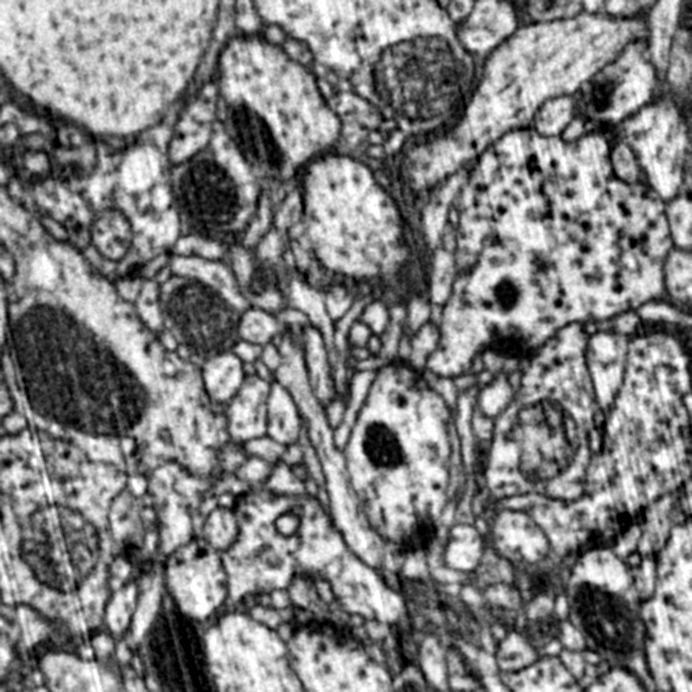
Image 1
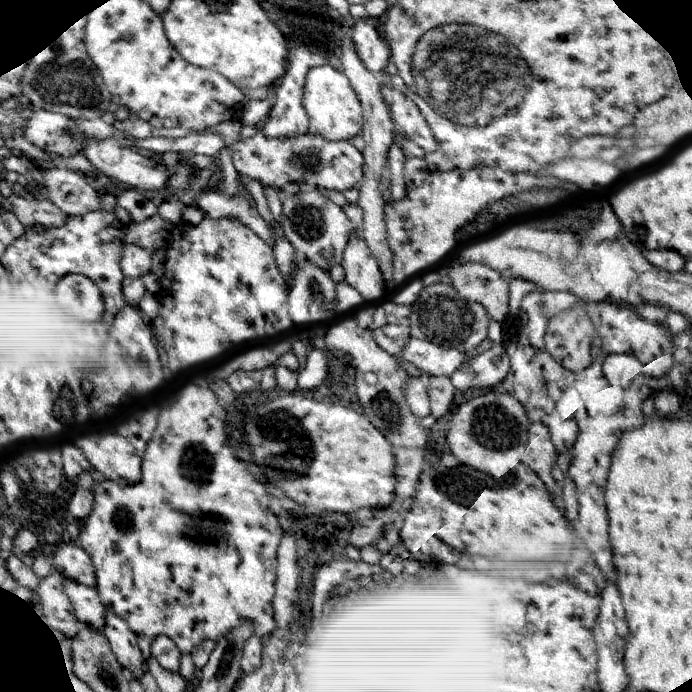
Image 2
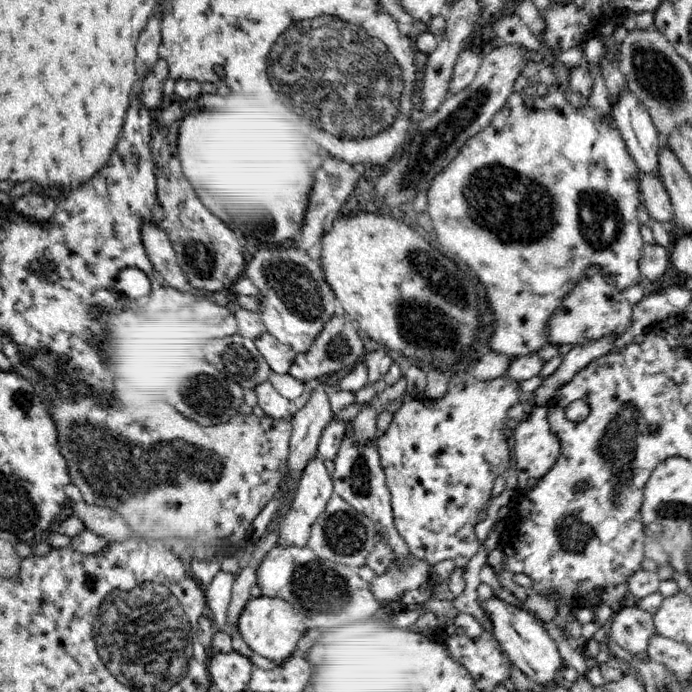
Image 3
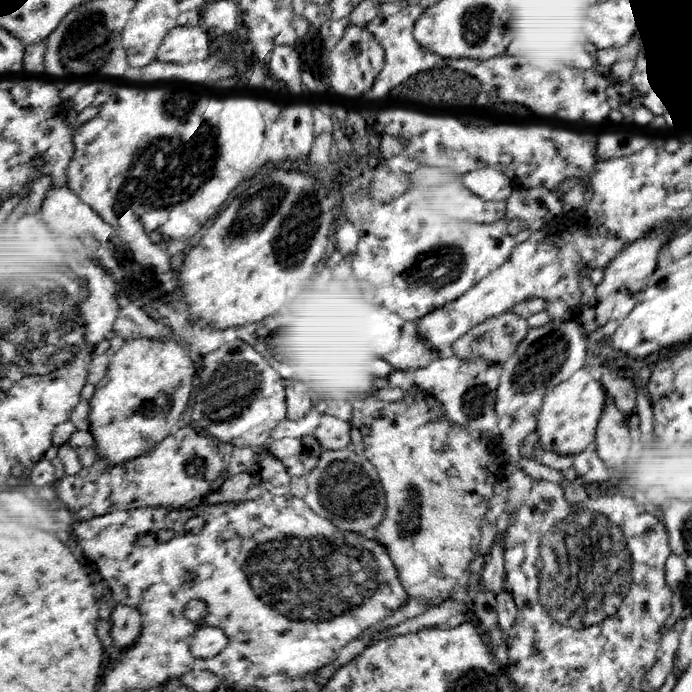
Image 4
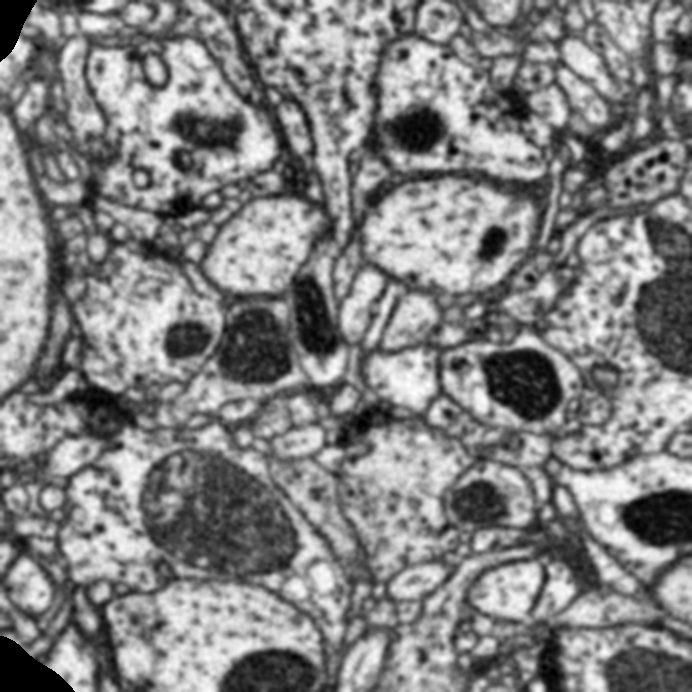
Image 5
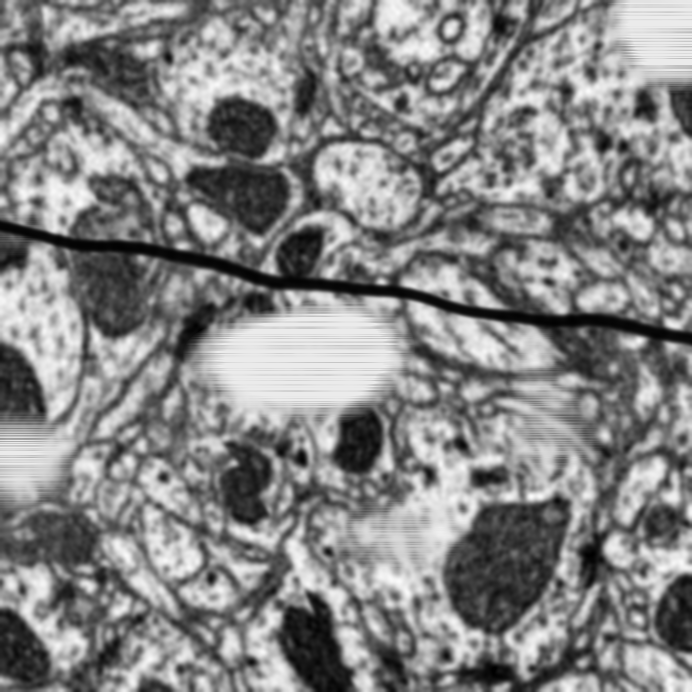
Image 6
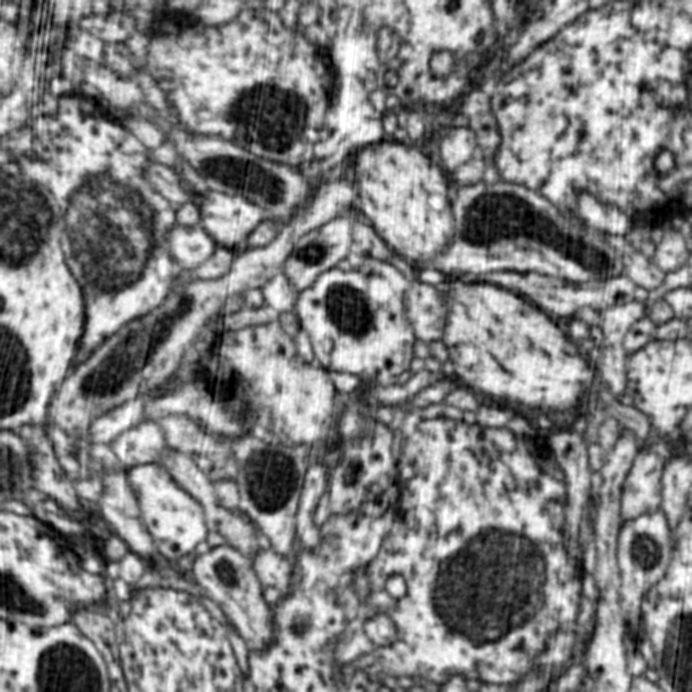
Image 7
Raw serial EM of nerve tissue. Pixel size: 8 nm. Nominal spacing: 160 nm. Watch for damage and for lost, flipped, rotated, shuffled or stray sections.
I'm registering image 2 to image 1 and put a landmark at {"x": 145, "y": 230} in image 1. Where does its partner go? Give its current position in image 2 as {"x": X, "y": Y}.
{"x": 539, "y": 358}

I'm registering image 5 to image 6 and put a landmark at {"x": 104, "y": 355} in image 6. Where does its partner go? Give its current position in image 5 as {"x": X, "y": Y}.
{"x": 300, "y": 574}

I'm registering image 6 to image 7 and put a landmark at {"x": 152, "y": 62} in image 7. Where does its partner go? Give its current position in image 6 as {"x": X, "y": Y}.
{"x": 133, "y": 72}

